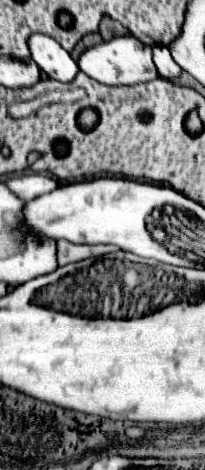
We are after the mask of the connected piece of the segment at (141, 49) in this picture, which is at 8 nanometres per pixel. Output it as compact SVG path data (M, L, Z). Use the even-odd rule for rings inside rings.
M122 35L122 37L112 37L110 41L102 41L90 49L86 49L78 57L78 67L84 71L88 77L106 83L106 85L136 85L136 83L146 83L158 77L156 67L152 63L152 49L144 43L140 43L132 35Z

